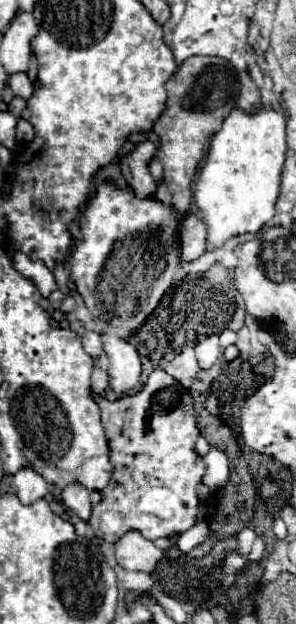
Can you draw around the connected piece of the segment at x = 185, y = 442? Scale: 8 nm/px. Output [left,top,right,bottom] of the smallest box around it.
[88,369,206,543]

